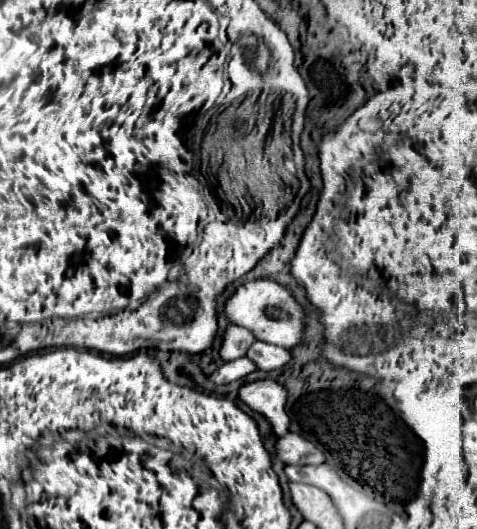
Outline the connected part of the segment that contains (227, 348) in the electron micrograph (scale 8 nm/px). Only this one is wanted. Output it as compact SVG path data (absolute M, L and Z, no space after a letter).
M230 325L228 331L226 331L226 339L222 343L220 355L222 355L224 361L234 361L238 357L244 357L254 341L256 341L256 337L254 337L254 333L250 329Z

